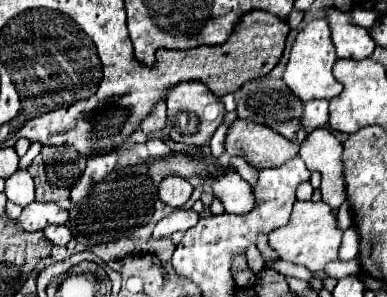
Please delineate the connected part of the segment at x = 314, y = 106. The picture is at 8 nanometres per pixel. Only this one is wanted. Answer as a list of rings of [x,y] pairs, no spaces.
[[[308,101],[304,105],[304,121],[306,129],[328,127],[328,101]]]

